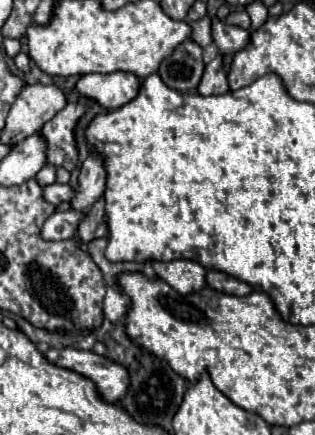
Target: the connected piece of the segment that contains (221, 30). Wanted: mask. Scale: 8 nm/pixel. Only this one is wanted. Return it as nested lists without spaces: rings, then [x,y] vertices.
[[[212,18],[212,40],[222,54],[234,54],[248,44],[250,32],[240,26],[230,26],[220,18]]]

